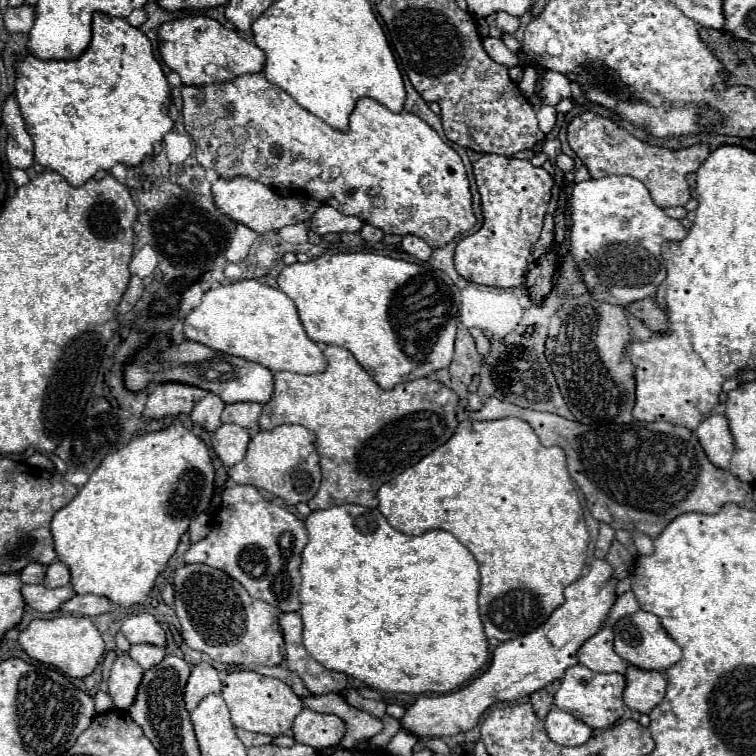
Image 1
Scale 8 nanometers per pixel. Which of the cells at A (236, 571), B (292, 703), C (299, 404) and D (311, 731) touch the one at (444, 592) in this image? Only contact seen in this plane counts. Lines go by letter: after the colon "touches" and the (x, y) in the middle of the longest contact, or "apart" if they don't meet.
A: touches (301, 563)
B: apart
C: touches (346, 503)
D: apart

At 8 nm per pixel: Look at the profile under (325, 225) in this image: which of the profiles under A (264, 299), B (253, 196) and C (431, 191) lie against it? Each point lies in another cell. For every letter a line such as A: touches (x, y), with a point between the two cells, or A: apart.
A: apart
B: touches (314, 212)
C: touches (342, 213)

